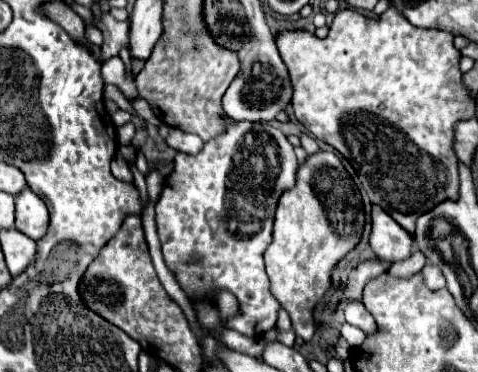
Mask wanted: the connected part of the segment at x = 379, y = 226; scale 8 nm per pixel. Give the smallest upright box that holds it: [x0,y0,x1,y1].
[371,206,413,262]

